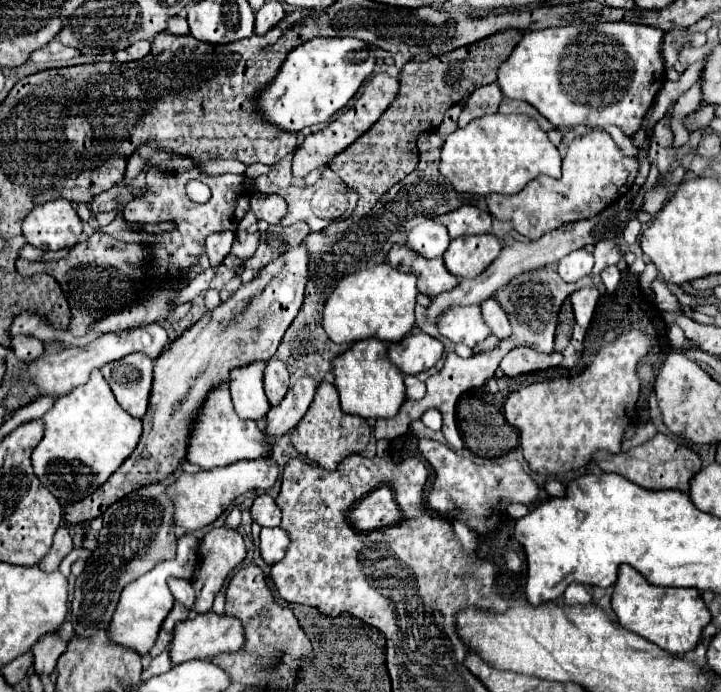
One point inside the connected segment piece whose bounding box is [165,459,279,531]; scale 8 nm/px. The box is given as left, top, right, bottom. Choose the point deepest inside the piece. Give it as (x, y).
(198, 500)

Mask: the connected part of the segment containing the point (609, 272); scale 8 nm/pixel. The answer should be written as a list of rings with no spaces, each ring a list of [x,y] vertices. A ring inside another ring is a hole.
[[[609,267],[609,269],[605,269],[605,271],[601,273],[601,281],[603,281],[607,293],[613,293],[613,291],[617,289],[619,279],[621,279],[621,273],[619,273],[617,267]]]

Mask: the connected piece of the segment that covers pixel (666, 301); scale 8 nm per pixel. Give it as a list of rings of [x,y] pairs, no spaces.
[[[655,279],[653,281],[653,289],[655,289],[655,301],[657,301],[661,311],[679,311],[681,309],[679,301],[675,299],[675,295],[667,289],[667,283]]]

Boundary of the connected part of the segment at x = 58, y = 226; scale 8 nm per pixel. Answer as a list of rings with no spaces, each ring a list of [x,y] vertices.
[[[53,199],[31,209],[23,219],[23,235],[29,245],[41,249],[73,247],[83,231],[81,219],[67,199]]]

